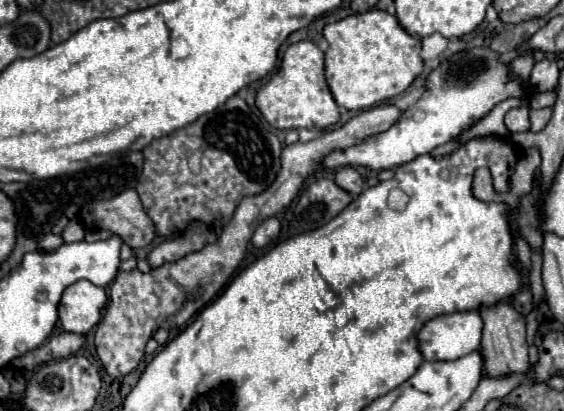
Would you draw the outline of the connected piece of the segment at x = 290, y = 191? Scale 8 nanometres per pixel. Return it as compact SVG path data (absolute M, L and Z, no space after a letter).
M380 105L366 109L352 117L346 125L340 129L328 131L308 143L294 143L282 149L282 167L280 173L276 175L276 181L264 189L264 193L244 197L240 205L236 207L236 213L232 215L230 223L222 229L222 235L218 241L204 245L200 251L192 251L180 261L164 263L158 269L152 269L150 273L142 273L138 269L132 271L120 271L110 285L110 297L106 311L96 327L94 343L98 357L110 377L120 377L136 369L138 361L144 355L144 347L148 339L154 337L156 329L174 329L186 325L190 319L194 319L202 309L206 309L230 283L230 277L234 275L236 267L244 259L248 251L248 243L254 235L254 229L268 217L276 215L284 207L292 203L292 199L300 193L304 181L314 173L316 167L322 165L322 159L336 151L336 149L346 149L362 139L366 139L372 133L386 131L392 123L396 123L400 117L400 109L394 105Z

